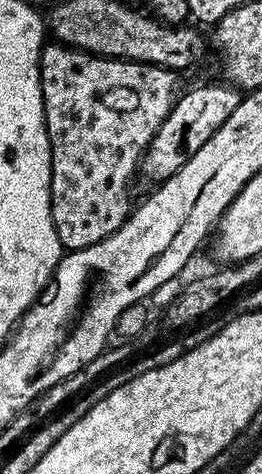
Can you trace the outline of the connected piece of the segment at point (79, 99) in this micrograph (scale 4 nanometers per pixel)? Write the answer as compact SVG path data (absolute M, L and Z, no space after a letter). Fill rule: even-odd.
M48 44L41 50L40 87L52 153L52 219L65 251L90 248L90 244L98 244L98 240L113 234L127 220L130 213L128 185L132 177L137 177L140 160L150 140L154 140L154 132L158 132L177 100L176 78L177 71L162 66L102 58L72 46Z

